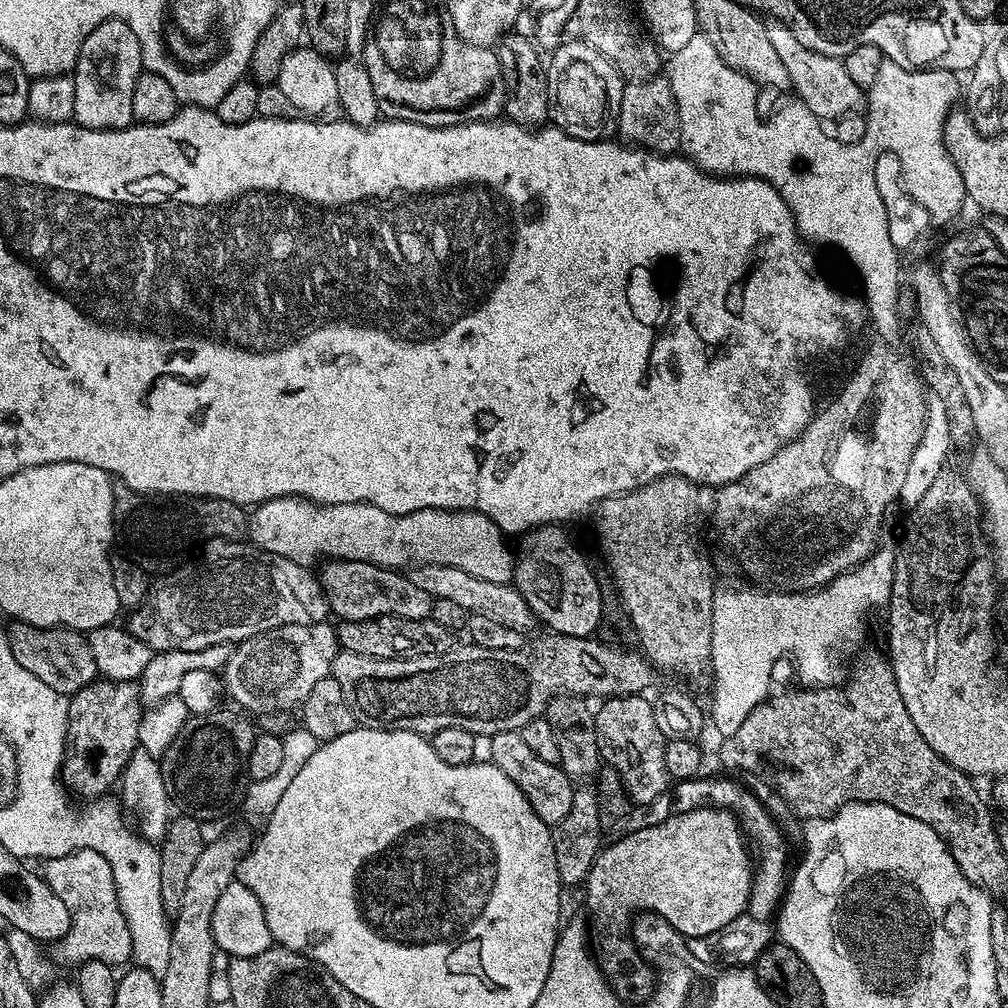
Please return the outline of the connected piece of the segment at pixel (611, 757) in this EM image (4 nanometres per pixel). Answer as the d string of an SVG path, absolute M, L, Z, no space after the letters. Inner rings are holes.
M633 694L630 696L613 696L605 699L599 709L595 709L596 737L600 739L602 760L605 765L618 770L622 782L626 786L628 796L633 805L652 804L664 791L670 788L670 777L666 770L666 738L662 730L658 730L656 710L653 701L647 700L647 695Z

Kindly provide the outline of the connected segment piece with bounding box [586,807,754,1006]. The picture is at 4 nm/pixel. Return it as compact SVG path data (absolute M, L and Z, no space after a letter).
M723 808L676 812L661 824L652 824L649 828L631 832L613 839L616 841L609 848L607 845L596 857L588 872L586 889L588 888L588 908L596 915L590 920L590 928L594 933L594 955L600 971L603 972L604 979L612 985L612 992L617 998L624 1001L625 1005L640 1006L652 997L657 981L640 984L640 964L644 959L639 956L639 951L629 935L632 918L640 912L653 912L666 918L685 938L714 935L727 923L743 915L749 907L752 899L754 860L753 857L752 860L748 857L748 848L744 845L746 836L737 817Z

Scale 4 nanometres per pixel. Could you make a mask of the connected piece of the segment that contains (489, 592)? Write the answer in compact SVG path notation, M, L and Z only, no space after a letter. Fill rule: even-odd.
M421 564L411 569L410 575L418 587L426 590L426 594L437 600L450 598L450 602L462 606L462 610L469 614L494 618L494 622L502 622L522 633L527 633L528 628L537 627L536 615L530 610L526 598L522 598L522 594L516 589L515 583L486 582L486 578L474 578L474 574L466 574L466 570L441 564Z

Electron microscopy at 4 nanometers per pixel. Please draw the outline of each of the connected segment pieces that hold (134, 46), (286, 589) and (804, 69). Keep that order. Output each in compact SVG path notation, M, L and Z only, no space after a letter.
M107 20L98 25L82 42L72 76L75 123L99 132L118 132L129 127L133 123L134 82L138 82L143 68L142 46L126 22Z
M218 540L207 545L208 549L197 558L193 564L188 564L185 568L177 570L173 576L168 576L160 585L153 587L148 593L147 600L131 613L132 616L126 621L128 631L134 634L142 642L146 642L153 653L166 651L202 651L204 647L212 647L215 644L235 645L241 640L250 640L254 636L260 636L263 632L274 630L278 626L290 626L291 624L323 624L329 619L330 609L328 599L324 593L324 587L320 585L319 579L315 575L308 573L309 569L305 565L294 562L290 558L282 558L278 554L270 554L266 550L256 547L251 542L241 542L240 540Z
M775 22L767 25L768 38L774 46L778 58L782 58L782 66L786 66L786 74L791 91L796 91L799 98L815 116L821 121L836 120L847 112L852 112L862 104L862 89L854 86L854 82L846 75L846 66L843 59L835 56L823 56L806 46L799 44L790 34L785 24Z

